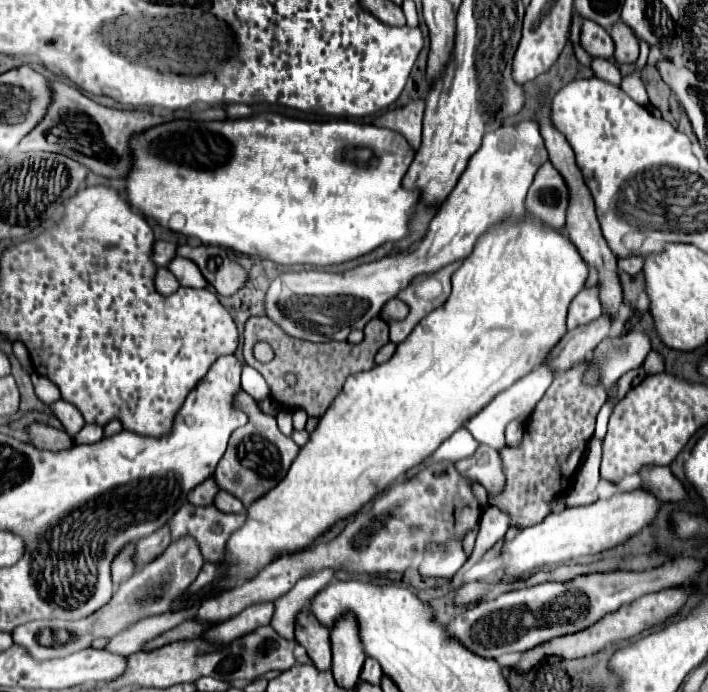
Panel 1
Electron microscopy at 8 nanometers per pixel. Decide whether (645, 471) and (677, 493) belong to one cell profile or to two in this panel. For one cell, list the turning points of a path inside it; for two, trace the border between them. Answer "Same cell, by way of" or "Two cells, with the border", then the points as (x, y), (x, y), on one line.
Same cell, by way of (657, 492)

